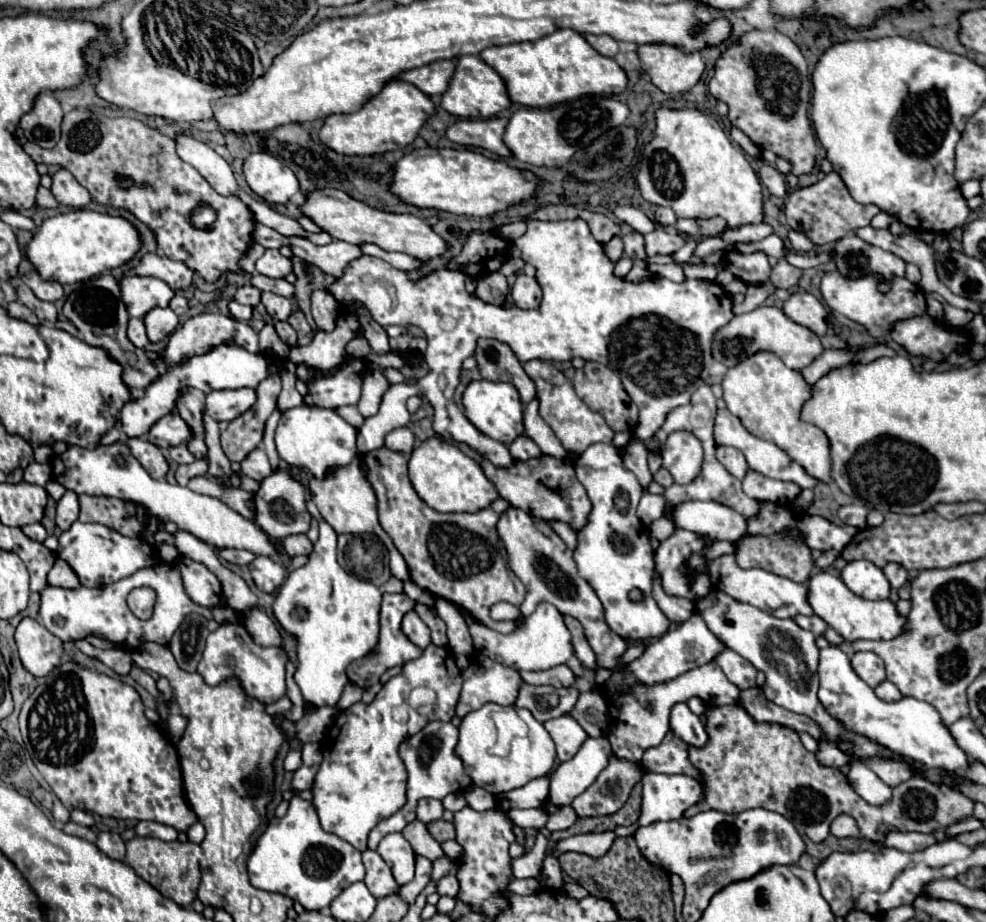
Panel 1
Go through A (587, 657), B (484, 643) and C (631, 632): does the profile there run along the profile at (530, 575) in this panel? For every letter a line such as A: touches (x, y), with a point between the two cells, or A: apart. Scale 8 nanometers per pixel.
A: touches (585, 636)
B: touches (537, 606)
C: touches (598, 598)

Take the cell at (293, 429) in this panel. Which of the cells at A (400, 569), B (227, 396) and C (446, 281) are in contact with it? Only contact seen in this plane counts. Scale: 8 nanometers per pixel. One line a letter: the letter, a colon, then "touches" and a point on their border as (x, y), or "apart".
A: touches (336, 469)
B: apart
C: touches (356, 442)

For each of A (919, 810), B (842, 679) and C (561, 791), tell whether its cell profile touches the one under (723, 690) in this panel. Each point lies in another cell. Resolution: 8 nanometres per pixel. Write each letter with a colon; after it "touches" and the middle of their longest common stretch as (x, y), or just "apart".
A: touches (722, 705)
B: apart
C: touches (609, 745)

